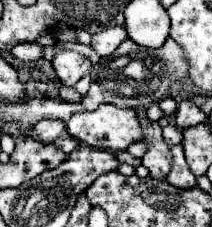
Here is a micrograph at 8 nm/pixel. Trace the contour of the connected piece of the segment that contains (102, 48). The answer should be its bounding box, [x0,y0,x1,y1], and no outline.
[92,28,128,56]

